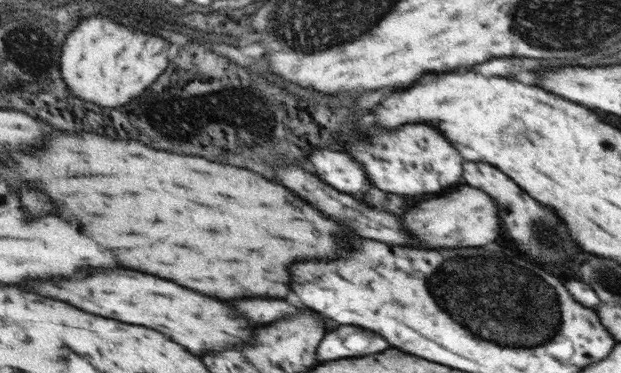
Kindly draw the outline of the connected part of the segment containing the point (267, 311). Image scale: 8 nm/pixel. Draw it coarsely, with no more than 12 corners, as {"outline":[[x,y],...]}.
{"outline":[[237,299],[233,305],[253,323],[269,323],[295,307],[281,299]]}

